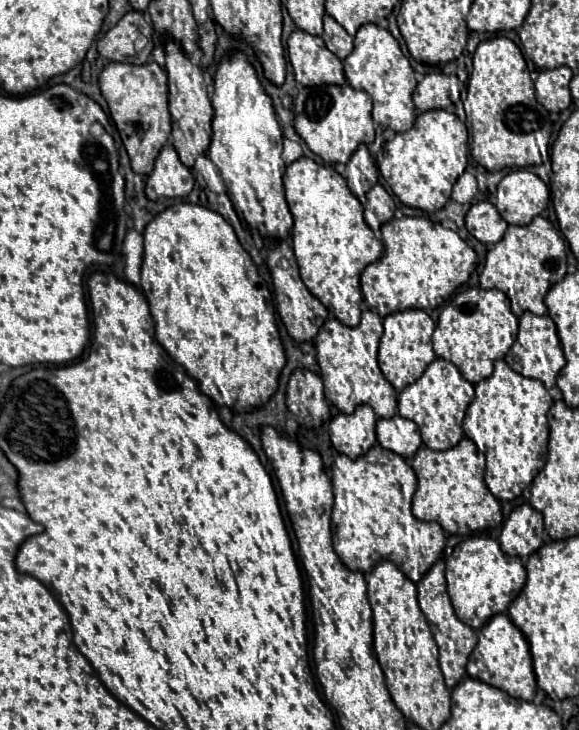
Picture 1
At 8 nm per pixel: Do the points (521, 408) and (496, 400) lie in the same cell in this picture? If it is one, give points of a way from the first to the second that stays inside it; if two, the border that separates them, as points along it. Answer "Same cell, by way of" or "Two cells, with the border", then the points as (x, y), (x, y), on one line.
Same cell, by way of (505, 403)

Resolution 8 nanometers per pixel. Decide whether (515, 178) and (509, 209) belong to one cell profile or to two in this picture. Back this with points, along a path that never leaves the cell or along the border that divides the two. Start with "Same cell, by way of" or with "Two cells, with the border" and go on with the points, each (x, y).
Same cell, by way of (513, 194)

